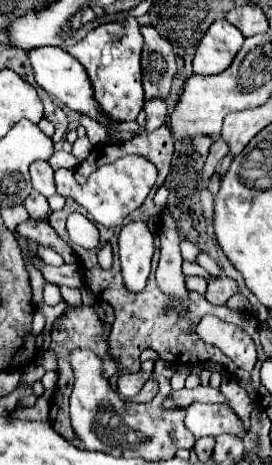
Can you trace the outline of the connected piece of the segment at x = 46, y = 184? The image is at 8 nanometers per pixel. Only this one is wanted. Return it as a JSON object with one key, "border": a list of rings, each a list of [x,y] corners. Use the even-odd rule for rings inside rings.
{"border":[[[37,160],[31,164],[31,180],[33,180],[33,188],[37,192],[41,192],[43,196],[53,196],[57,190],[55,190],[55,180],[53,180],[53,168],[49,166],[49,162],[45,160]]]}

